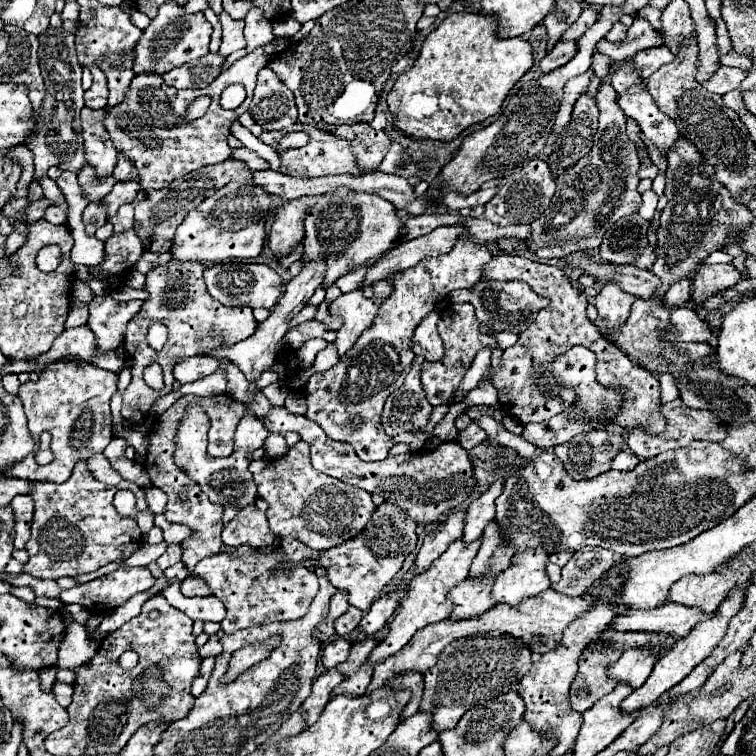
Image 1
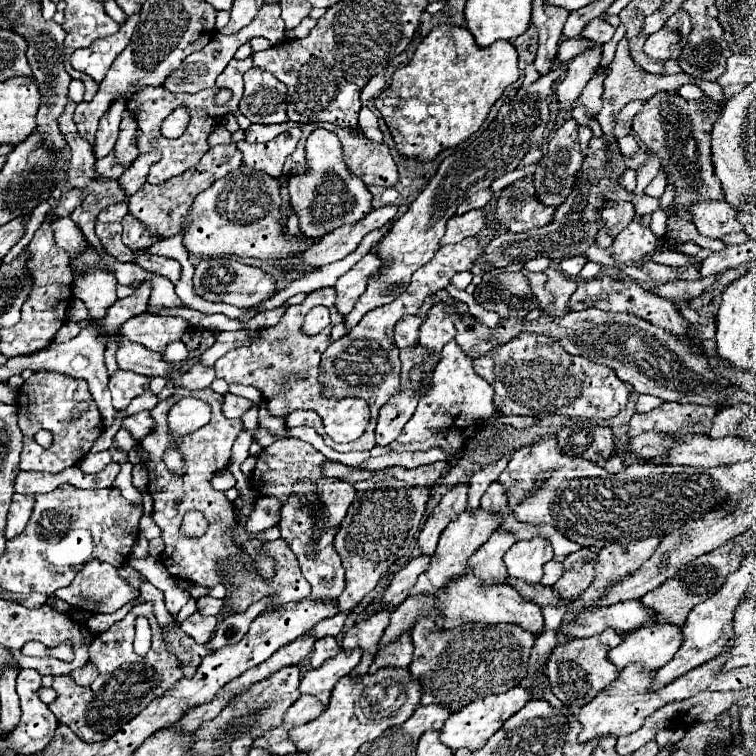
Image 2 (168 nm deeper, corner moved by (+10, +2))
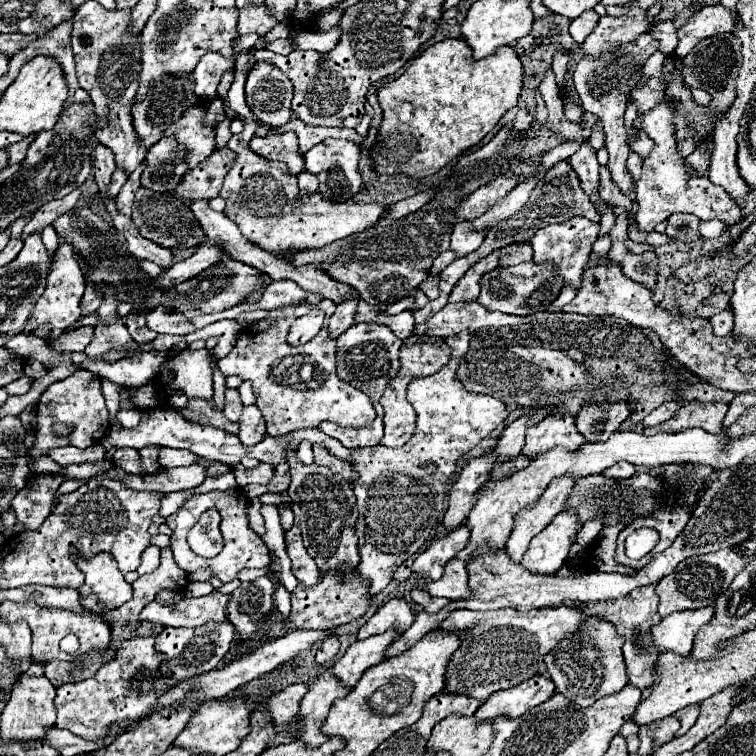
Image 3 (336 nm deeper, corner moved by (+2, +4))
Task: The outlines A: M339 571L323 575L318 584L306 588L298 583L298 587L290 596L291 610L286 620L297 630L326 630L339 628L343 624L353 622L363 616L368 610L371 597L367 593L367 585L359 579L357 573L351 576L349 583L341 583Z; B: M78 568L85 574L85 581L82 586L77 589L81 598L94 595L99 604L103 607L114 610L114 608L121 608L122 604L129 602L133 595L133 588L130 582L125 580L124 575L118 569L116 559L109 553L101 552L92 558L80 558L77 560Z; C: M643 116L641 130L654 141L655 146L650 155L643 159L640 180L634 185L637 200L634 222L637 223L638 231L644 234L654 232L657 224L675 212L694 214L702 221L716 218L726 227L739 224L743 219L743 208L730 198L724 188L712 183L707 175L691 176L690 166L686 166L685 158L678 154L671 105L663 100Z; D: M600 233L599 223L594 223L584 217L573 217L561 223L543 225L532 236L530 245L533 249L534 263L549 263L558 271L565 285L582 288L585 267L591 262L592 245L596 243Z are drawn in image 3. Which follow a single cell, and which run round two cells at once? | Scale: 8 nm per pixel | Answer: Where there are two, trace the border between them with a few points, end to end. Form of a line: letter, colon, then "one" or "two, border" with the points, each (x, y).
A: one
B: one
C: one
D: one

